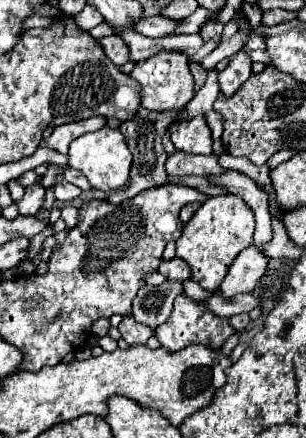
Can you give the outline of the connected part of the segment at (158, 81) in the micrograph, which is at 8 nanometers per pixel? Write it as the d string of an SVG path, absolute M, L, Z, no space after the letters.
M158 53L152 59L138 61L130 75L142 85L142 107L148 111L184 109L194 97L194 79L188 69L188 57L182 53Z

